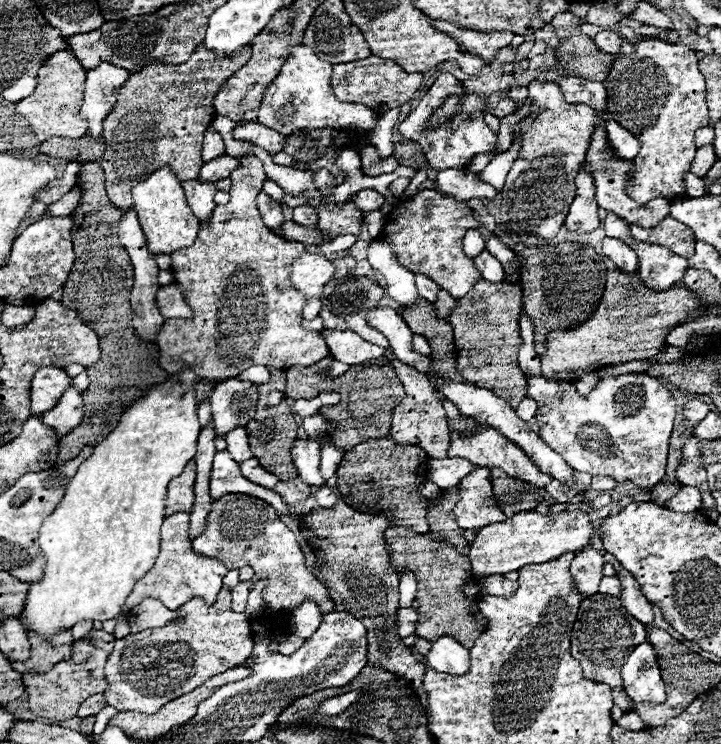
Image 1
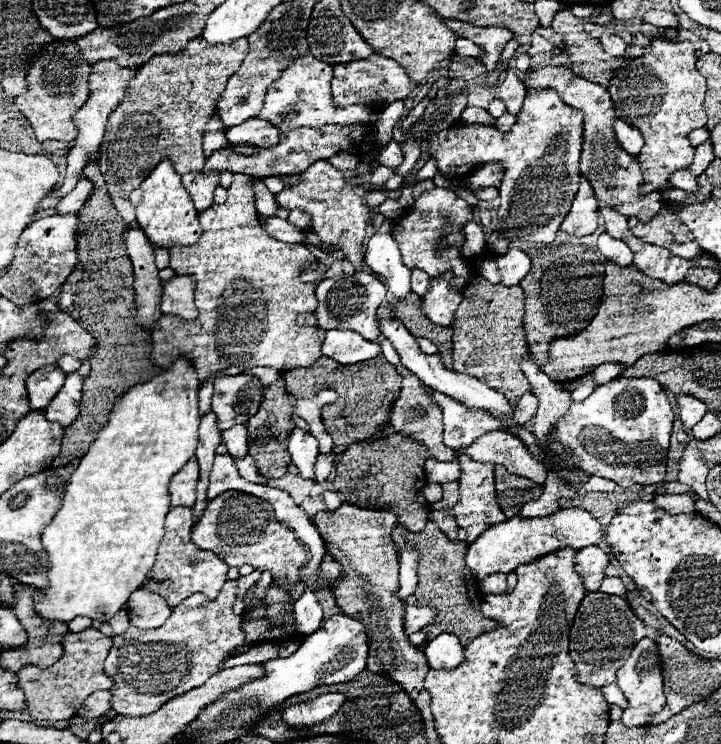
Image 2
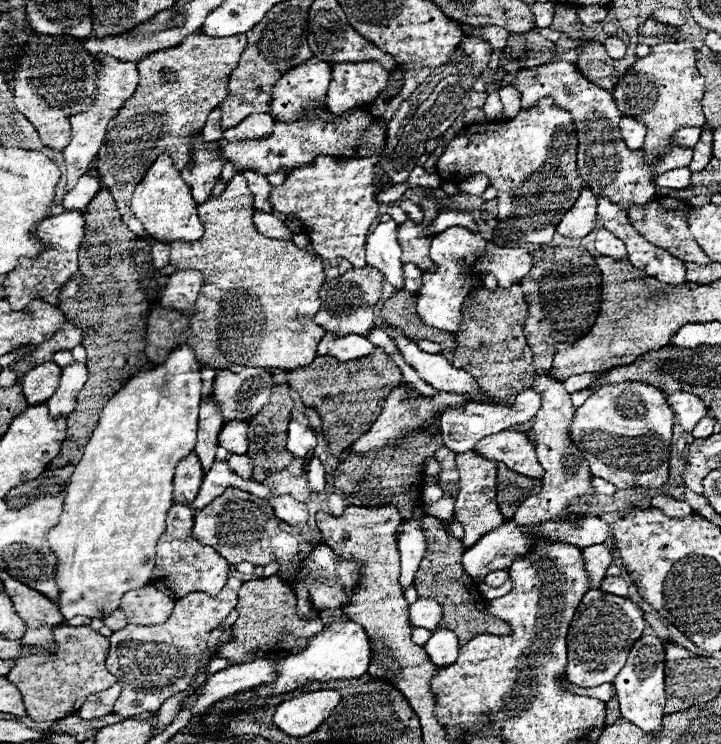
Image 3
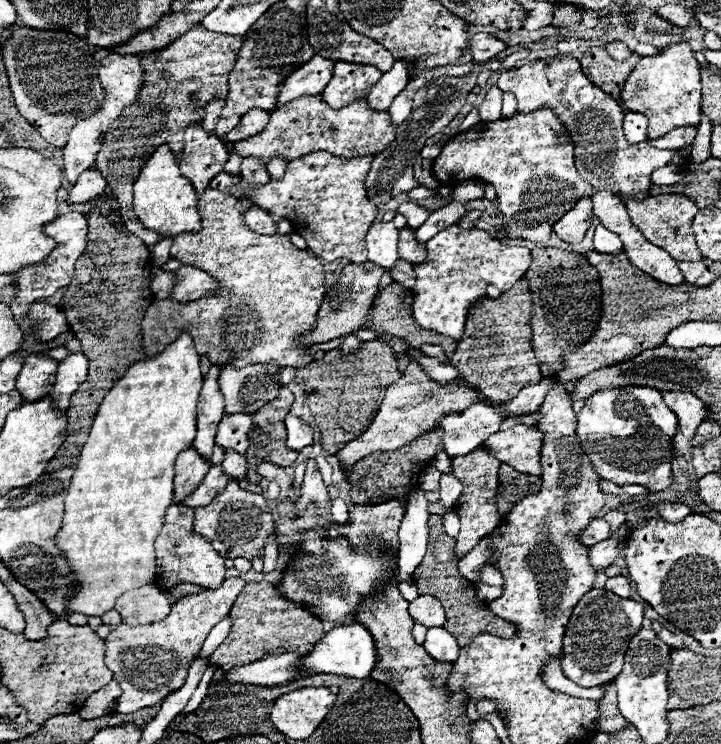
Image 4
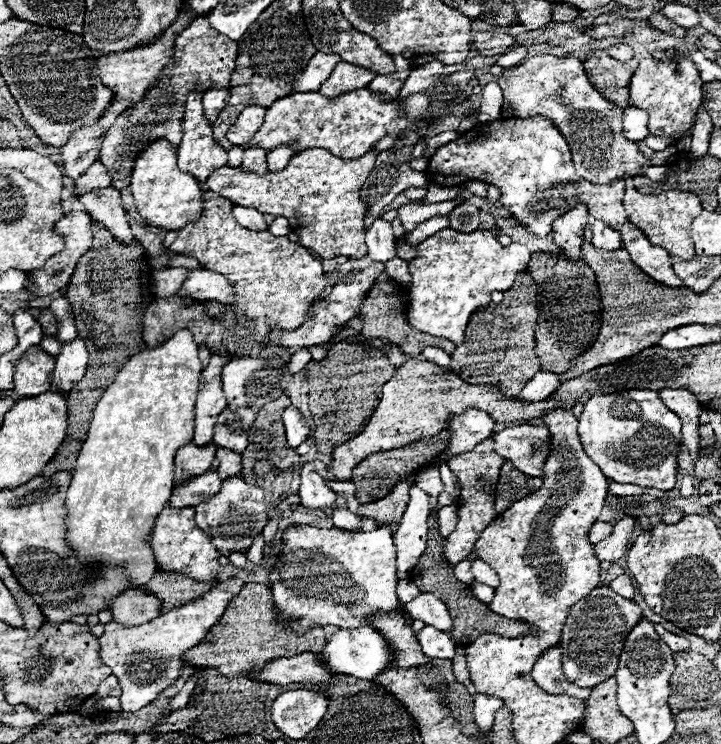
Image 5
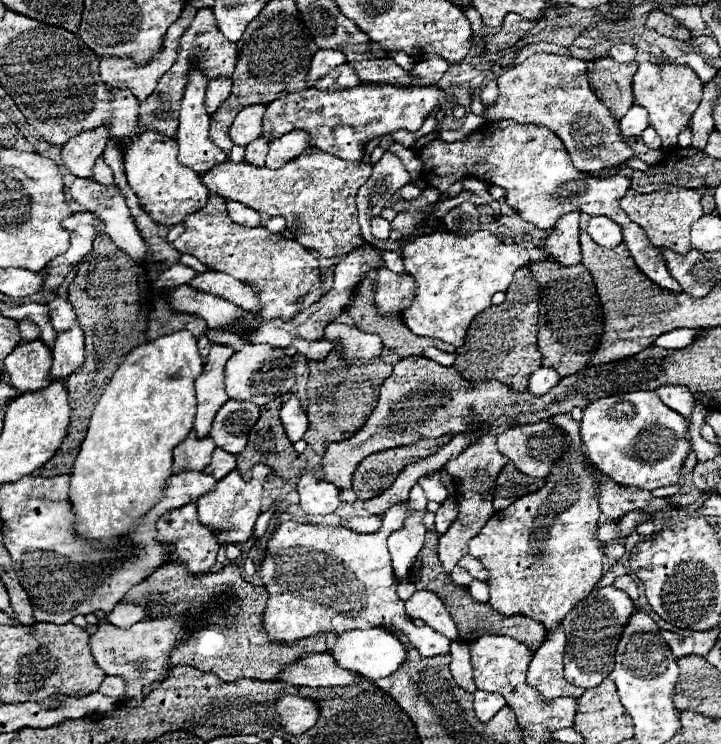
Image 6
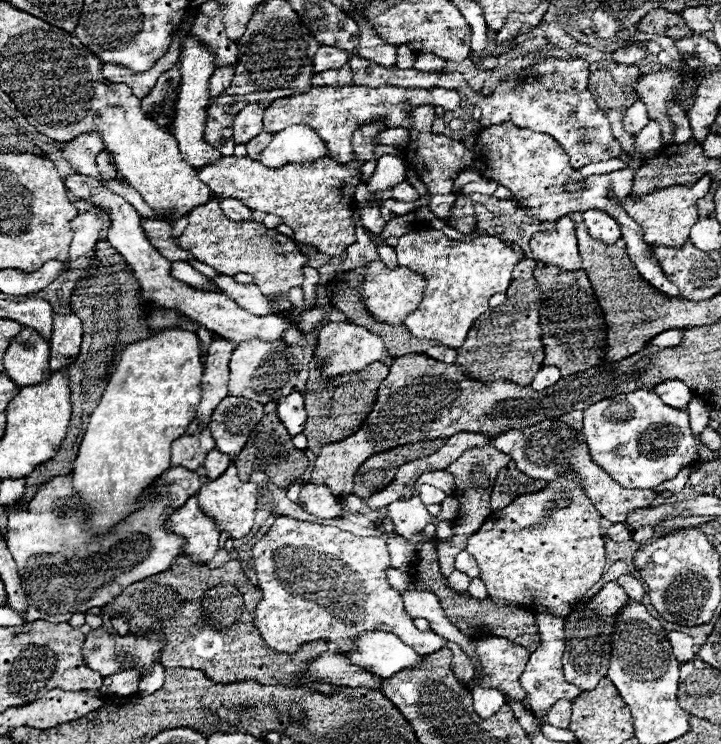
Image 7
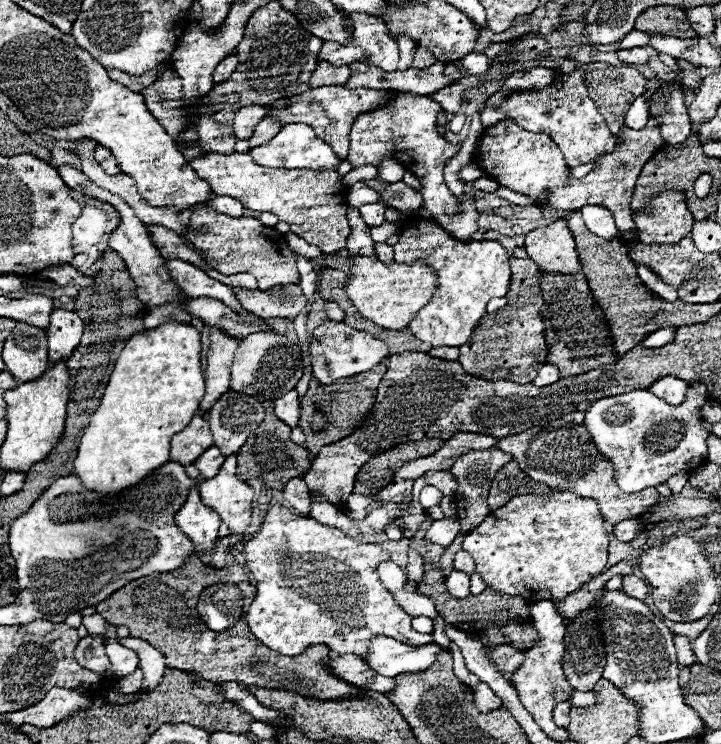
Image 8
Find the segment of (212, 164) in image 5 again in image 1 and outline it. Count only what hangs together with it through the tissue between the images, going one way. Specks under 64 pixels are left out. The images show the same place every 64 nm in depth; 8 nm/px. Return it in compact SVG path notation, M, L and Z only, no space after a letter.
M188 180L182 184L184 186L184 192L186 192L186 200L188 200L188 206L192 208L194 216L200 220L200 222L206 222L210 216L212 216L212 210L214 210L214 184L208 182L208 184L202 184L198 180Z

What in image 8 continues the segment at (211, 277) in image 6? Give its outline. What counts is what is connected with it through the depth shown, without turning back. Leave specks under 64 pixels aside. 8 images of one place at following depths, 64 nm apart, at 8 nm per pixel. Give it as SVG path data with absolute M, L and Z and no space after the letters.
M298 284L294 286L274 286L274 290L250 290L240 286L230 286L236 300L244 310L260 316L260 318L284 318L292 322L296 314L306 306L306 298Z

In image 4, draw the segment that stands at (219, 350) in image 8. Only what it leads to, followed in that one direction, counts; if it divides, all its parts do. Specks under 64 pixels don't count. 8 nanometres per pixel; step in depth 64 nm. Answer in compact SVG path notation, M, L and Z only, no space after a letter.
M210 366L210 372L204 378L204 388L200 392L200 402L198 402L198 434L194 440L194 448L206 460L210 460L212 456L216 430L224 416L224 402L218 390L218 370L220 366Z

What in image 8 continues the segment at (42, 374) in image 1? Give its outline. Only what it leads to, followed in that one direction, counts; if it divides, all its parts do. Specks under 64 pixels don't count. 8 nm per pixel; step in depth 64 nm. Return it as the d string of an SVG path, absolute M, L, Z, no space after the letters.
M18 322L4 342L6 372L18 382L32 382L48 368L48 342L42 328Z

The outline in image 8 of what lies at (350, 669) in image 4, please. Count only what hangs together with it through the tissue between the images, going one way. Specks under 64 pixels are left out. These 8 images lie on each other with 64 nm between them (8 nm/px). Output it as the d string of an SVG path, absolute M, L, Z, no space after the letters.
M374 636L368 654L362 660L382 676L394 678L406 672L426 670L438 654L440 646L406 646L390 636Z

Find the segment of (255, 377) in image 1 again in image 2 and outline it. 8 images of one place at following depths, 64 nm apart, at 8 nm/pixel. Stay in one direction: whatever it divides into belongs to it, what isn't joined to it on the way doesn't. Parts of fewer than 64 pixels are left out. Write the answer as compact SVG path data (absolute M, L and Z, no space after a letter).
M254 367L247 370L247 373L256 376L265 385L271 384L276 381L281 374L280 371L268 367Z

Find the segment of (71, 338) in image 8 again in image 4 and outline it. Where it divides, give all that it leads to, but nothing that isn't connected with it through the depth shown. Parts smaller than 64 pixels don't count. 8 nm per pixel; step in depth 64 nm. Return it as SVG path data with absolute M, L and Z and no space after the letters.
M70 354L66 360L62 360L58 364L56 384L50 392L50 398L54 402L52 406L58 410L68 410L72 394L86 380L86 376L88 376L88 360L84 354Z

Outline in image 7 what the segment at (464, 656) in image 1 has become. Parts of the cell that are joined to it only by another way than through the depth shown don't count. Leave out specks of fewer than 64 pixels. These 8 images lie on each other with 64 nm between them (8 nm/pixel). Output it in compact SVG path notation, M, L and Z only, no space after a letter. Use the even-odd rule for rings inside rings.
M418 496L392 502L386 510L386 518L395 526L396 532L406 538L412 538L416 532L423 530L424 524L434 520L426 512L426 506L420 502ZM278 516L264 534L264 538L254 544L252 548L252 568L258 574L258 586L264 594L260 600L254 622L260 630L262 638L268 642L270 648L280 652L296 652L302 644L314 642L314 640L328 640L338 646L340 652L350 650L354 646L354 638L360 632L370 630L390 630L392 634L398 634L402 642L412 646L418 654L434 654L446 646L446 640L438 634L418 630L412 622L412 618L404 612L404 602L400 594L388 584L386 570L390 566L390 556L386 548L386 540L382 536L354 536L350 532L344 532L336 526L324 526L314 522L300 522L288 516Z

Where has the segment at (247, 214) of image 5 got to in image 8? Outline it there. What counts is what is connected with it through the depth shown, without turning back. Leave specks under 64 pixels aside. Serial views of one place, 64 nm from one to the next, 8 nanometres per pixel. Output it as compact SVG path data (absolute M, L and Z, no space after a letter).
M214 196L214 198L208 200L206 204L214 206L218 212L228 214L228 216L232 216L232 218L242 218L244 212L246 212L246 208L244 208L236 198L230 198L230 196Z

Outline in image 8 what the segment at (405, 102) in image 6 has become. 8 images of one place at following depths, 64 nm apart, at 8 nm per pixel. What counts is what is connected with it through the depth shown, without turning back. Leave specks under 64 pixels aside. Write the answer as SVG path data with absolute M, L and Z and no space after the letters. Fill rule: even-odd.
M464 76L462 82L454 84L454 86L446 86L442 90L430 94L430 98L434 102L438 102L446 112L454 112L456 114L460 110L460 106L462 106L462 94L468 88L472 88L476 82L478 82L478 76ZM320 86L320 88L310 88L302 94L296 94L290 98L290 104L286 108L276 108L270 112L270 116L280 124L308 124L314 128L318 138L322 138L326 144L332 146L334 154L342 160L348 158L348 148L350 148L350 128L354 120L360 114L372 112L374 108L380 108L394 96L394 90L372 90L372 88L356 88L350 90L346 86Z

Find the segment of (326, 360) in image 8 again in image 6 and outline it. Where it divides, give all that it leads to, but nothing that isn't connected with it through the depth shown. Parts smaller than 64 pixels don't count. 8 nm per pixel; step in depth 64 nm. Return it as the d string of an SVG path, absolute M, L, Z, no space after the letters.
M336 322L326 328L324 338L342 344L342 358L346 362L378 358L382 356L382 348L384 348L384 344L376 334L366 334L354 326L336 324Z

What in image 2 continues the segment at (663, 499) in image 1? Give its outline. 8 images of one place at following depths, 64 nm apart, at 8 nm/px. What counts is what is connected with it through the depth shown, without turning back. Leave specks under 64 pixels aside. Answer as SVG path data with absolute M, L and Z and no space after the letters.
M666 482L666 484L660 484L654 494L656 494L656 496L658 496L658 494L682 494L682 492L688 492L688 490L690 490L690 486L686 486L686 484Z

